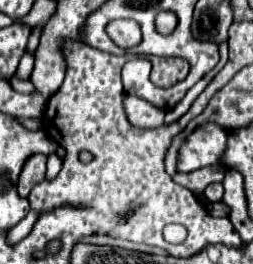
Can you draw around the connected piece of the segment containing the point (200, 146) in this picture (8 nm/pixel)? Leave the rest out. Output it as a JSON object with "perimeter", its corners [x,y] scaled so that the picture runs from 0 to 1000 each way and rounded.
{"perimeter":[[[810,466],[779,481],[708,572],[700,640],[723,655],[755,655],[771,640],[858,625],[874,587],[889,580],[897,496],[850,466]]]}

